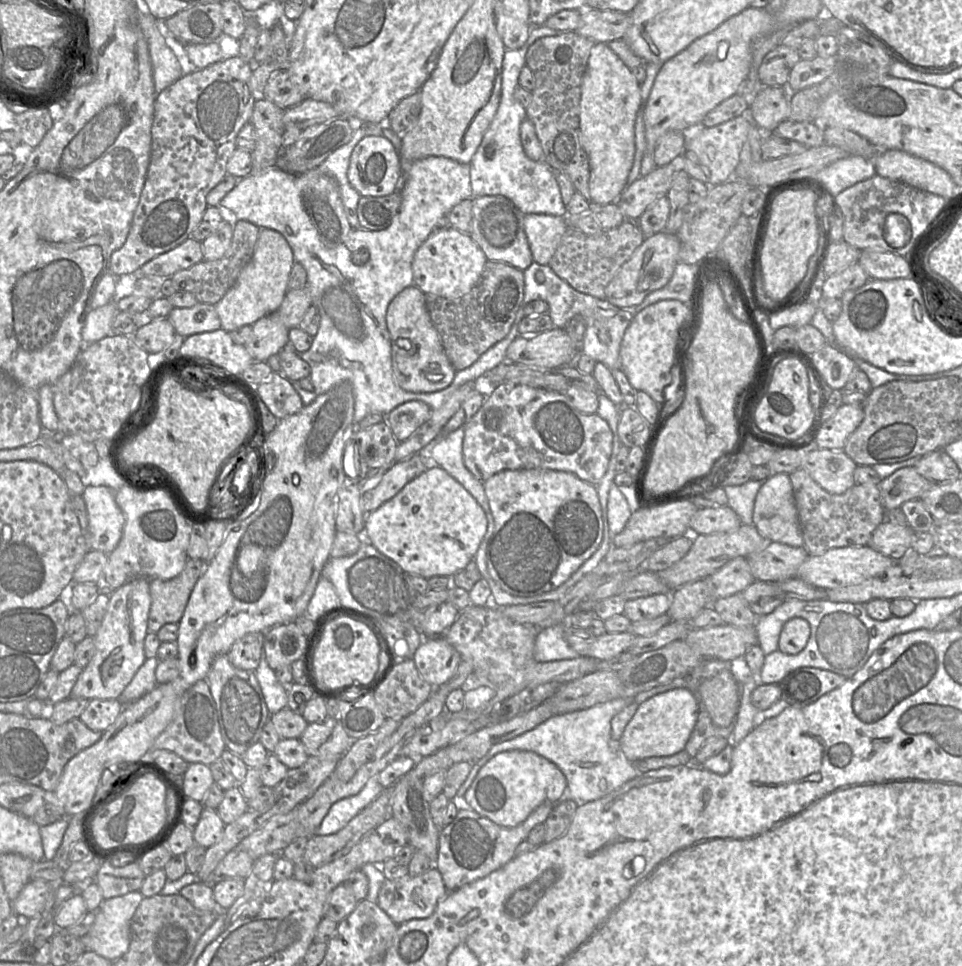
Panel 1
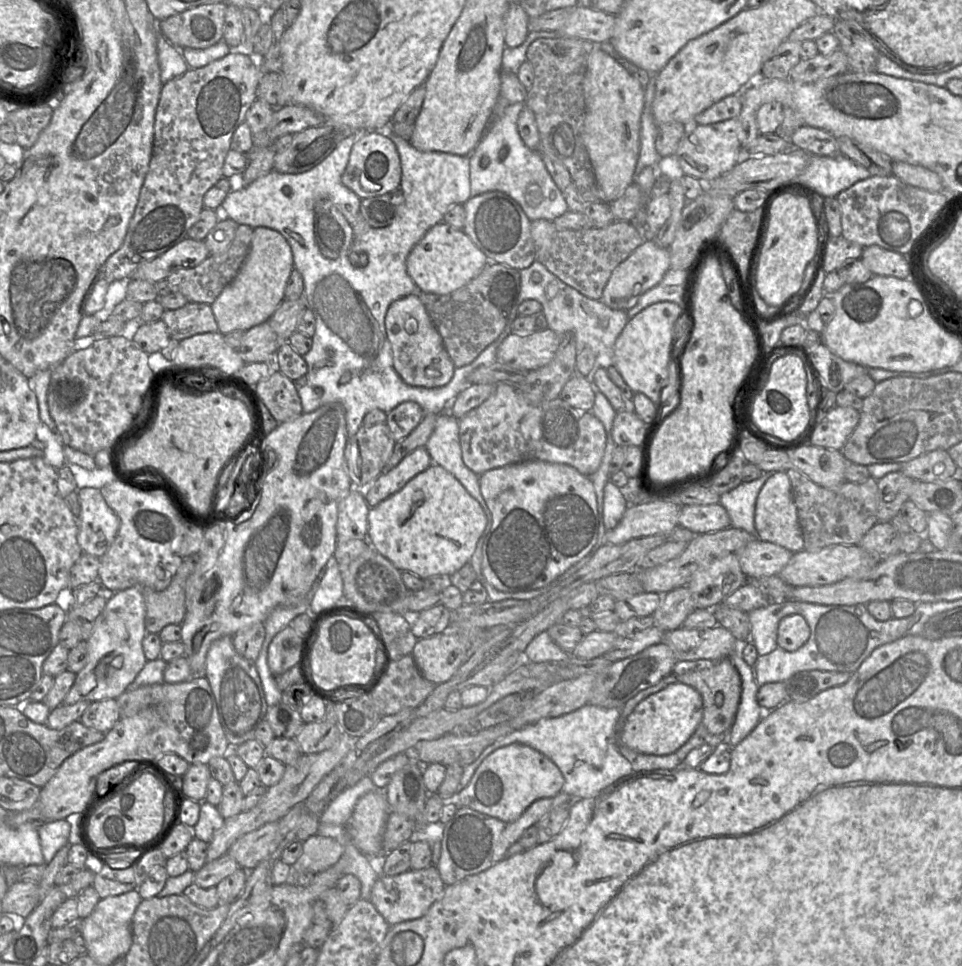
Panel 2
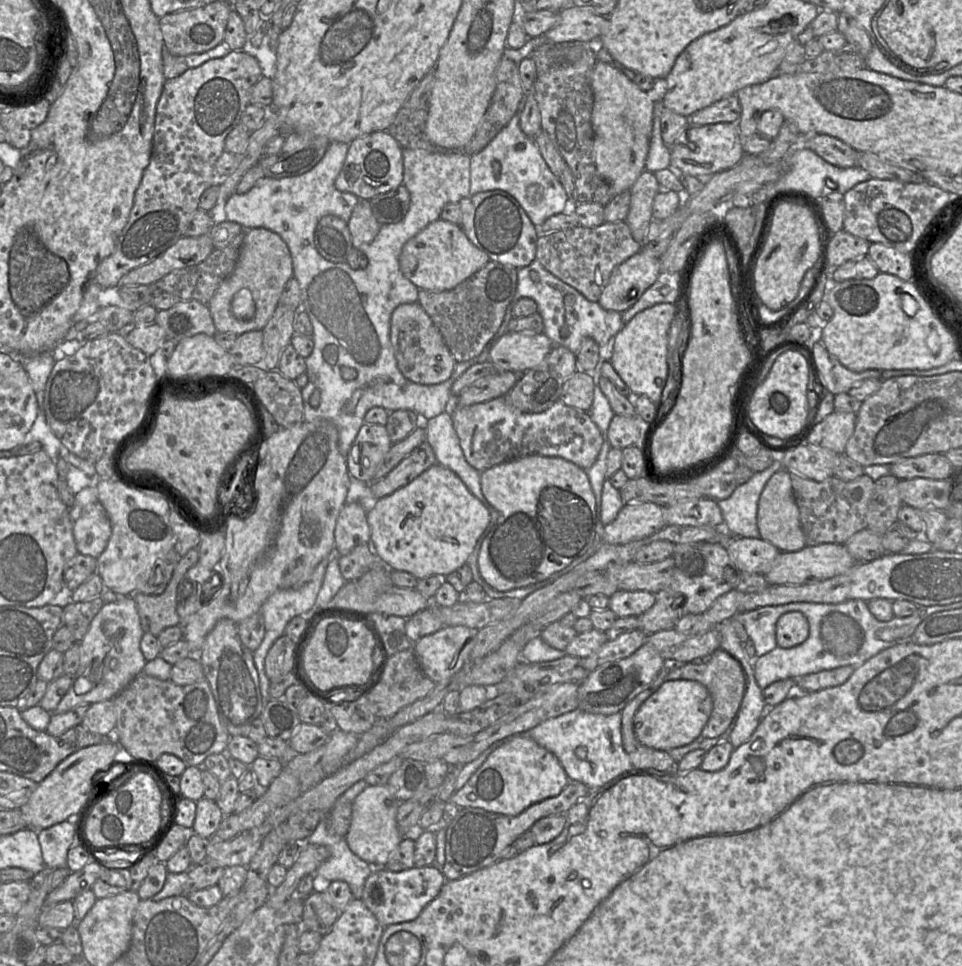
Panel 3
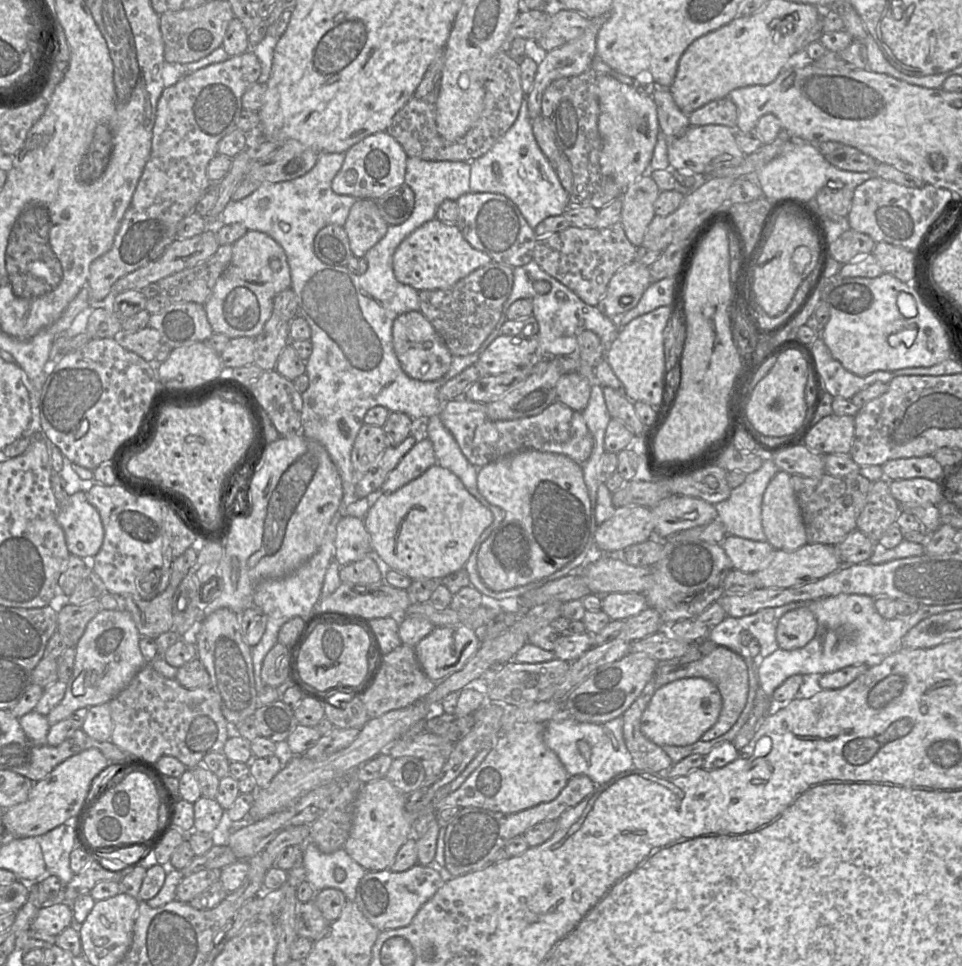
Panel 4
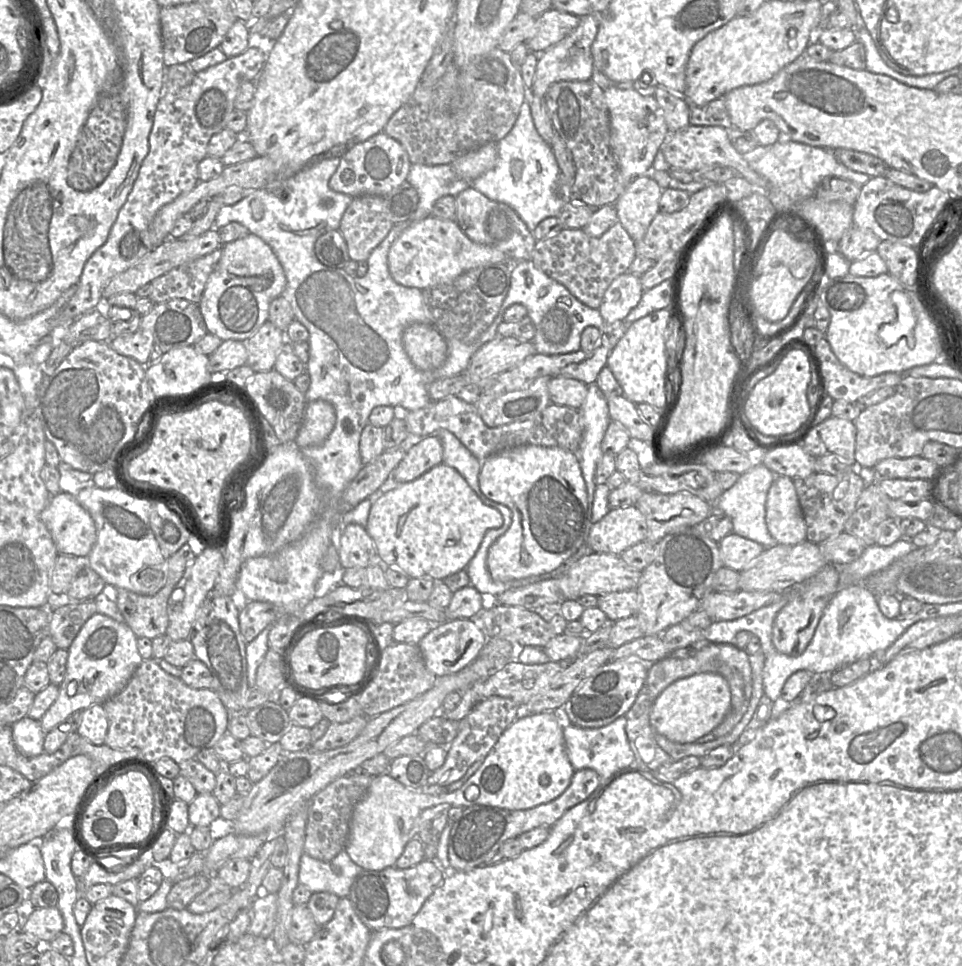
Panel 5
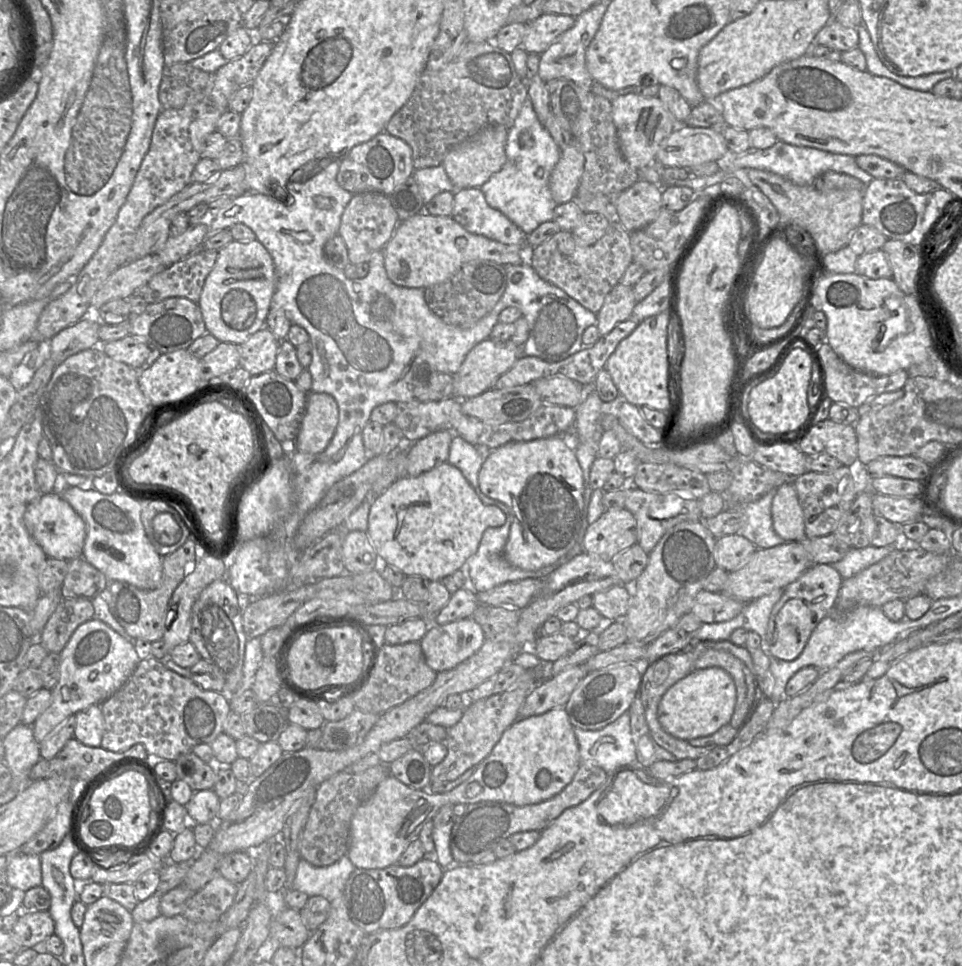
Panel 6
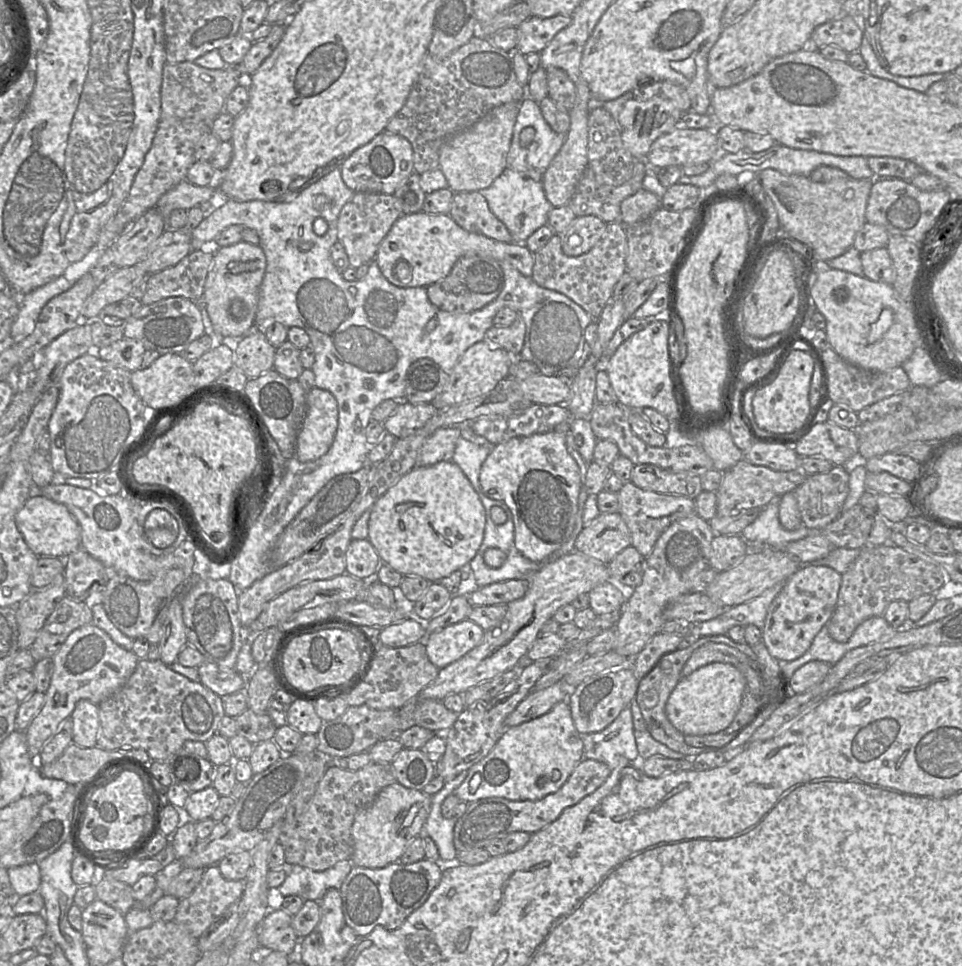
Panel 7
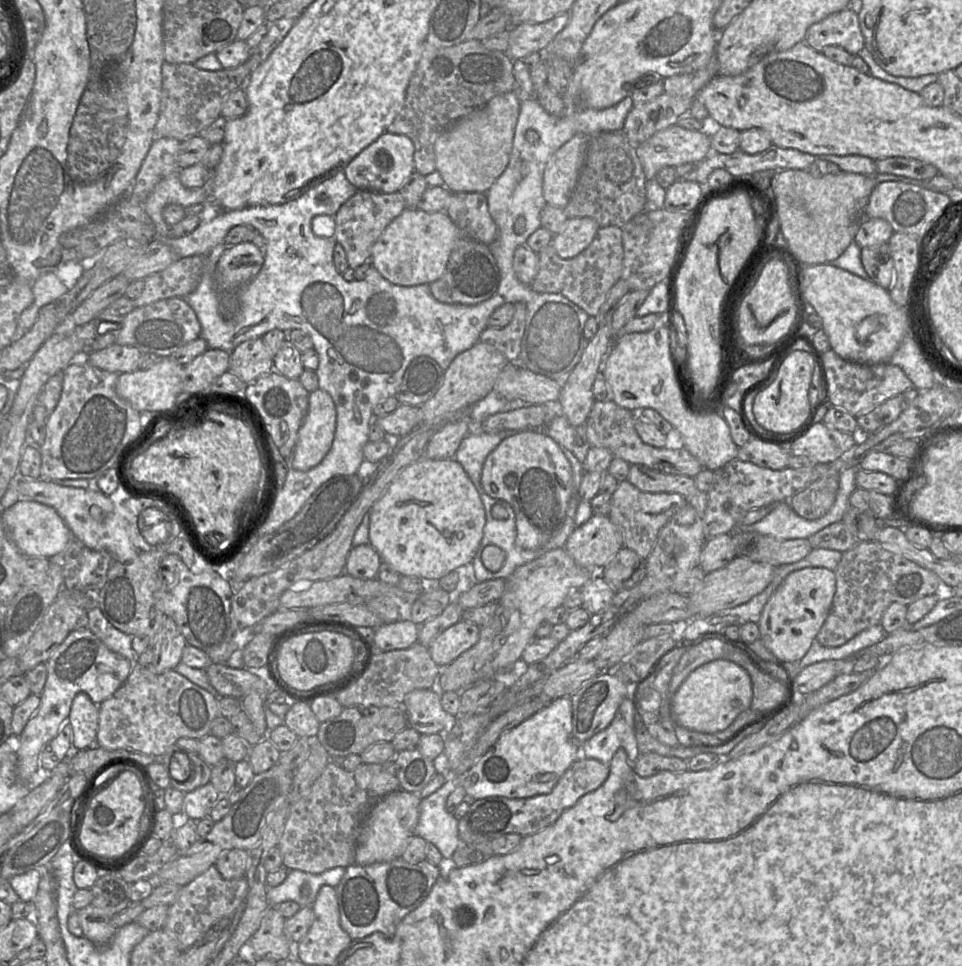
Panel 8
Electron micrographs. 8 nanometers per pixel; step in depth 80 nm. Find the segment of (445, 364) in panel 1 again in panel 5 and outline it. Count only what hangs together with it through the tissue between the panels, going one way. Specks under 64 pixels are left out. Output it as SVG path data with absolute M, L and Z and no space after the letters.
M413 323L403 332L403 346L411 362L420 370L439 368L447 358L447 344L431 324Z

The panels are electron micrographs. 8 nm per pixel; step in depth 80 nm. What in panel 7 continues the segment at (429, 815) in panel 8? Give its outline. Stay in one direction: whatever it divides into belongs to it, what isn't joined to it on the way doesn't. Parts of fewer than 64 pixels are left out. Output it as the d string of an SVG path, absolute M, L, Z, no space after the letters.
M463 771L454 779L447 781L444 787L431 797L431 810L424 824L423 833L435 842L442 861L451 861L456 858L457 851L453 838L457 819L444 818L441 813L441 805L463 783L467 773L468 771Z

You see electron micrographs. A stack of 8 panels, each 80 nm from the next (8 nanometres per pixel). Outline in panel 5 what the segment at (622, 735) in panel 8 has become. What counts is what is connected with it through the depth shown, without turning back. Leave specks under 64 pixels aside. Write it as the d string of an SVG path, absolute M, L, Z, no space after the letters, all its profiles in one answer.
M624 715L601 728L581 728L564 724L565 751L573 769L592 769L598 773L601 781L605 781L622 770L636 768L635 756L626 734L626 723Z

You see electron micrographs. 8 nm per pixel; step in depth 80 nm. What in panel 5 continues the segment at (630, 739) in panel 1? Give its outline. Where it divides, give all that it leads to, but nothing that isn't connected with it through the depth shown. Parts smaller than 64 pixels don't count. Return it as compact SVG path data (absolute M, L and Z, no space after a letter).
M699 673L676 680L655 699L649 720L657 734L678 743L692 743L717 727L730 709L727 680L718 673Z

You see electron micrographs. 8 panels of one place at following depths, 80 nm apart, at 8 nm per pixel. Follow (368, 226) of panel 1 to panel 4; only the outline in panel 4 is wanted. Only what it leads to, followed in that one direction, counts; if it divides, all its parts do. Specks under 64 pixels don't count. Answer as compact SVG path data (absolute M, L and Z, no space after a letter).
M405 183L376 200L382 218L389 225L406 221L413 211L414 202L414 193Z

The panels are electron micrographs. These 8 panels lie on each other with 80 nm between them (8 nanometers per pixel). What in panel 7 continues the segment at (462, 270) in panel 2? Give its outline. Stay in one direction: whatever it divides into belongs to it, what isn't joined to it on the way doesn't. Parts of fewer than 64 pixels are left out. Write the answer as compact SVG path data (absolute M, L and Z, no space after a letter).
M423 211L402 214L380 243L375 261L384 277L393 285L428 287L444 279L454 264L465 255L488 256L507 261L523 276L532 276L533 253L523 243L505 243L461 228L449 214L428 214Z

